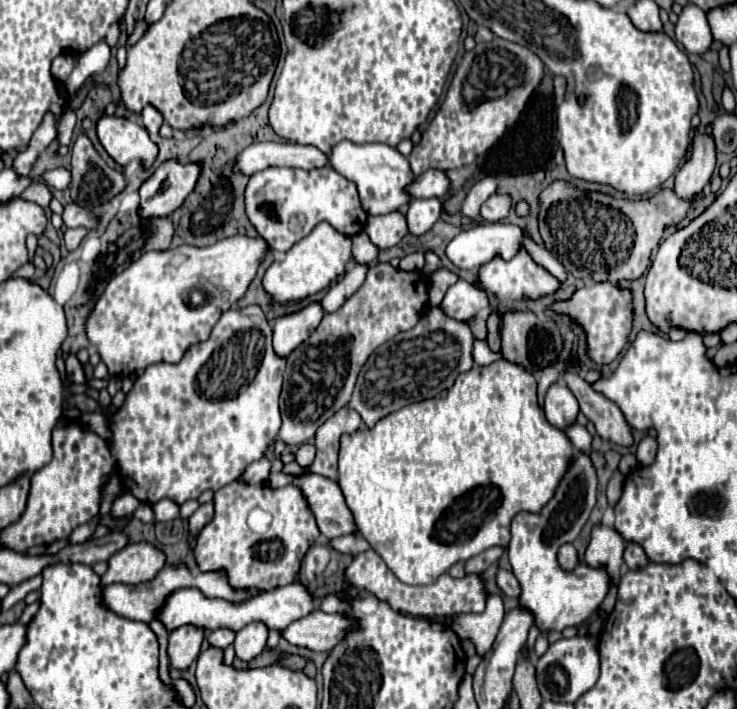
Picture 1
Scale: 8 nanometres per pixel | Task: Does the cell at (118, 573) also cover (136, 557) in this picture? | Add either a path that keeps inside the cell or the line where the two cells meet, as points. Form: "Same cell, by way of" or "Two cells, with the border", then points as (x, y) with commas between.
Same cell, by way of (128, 568)

